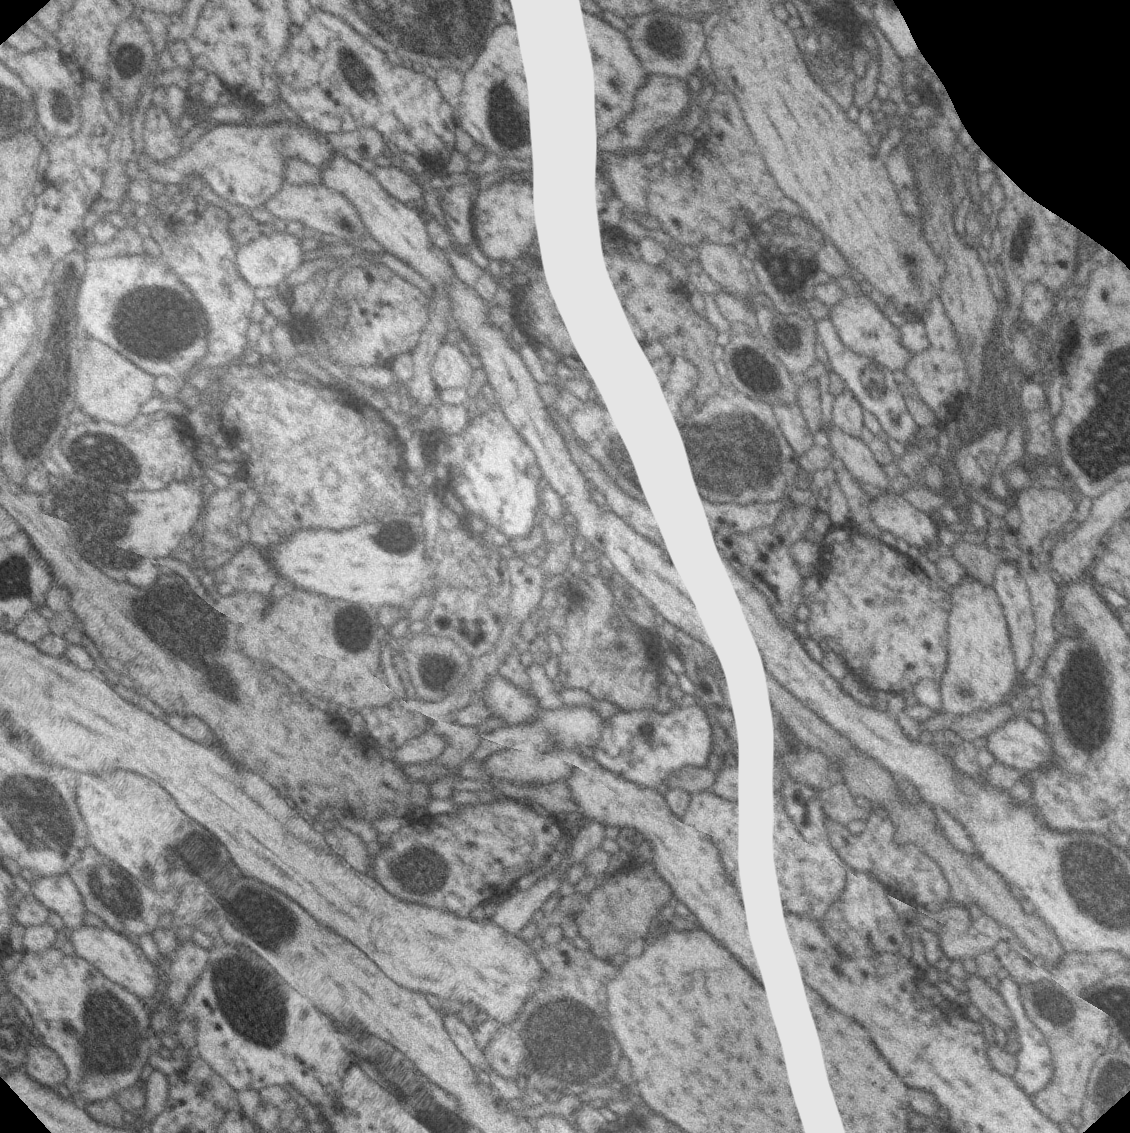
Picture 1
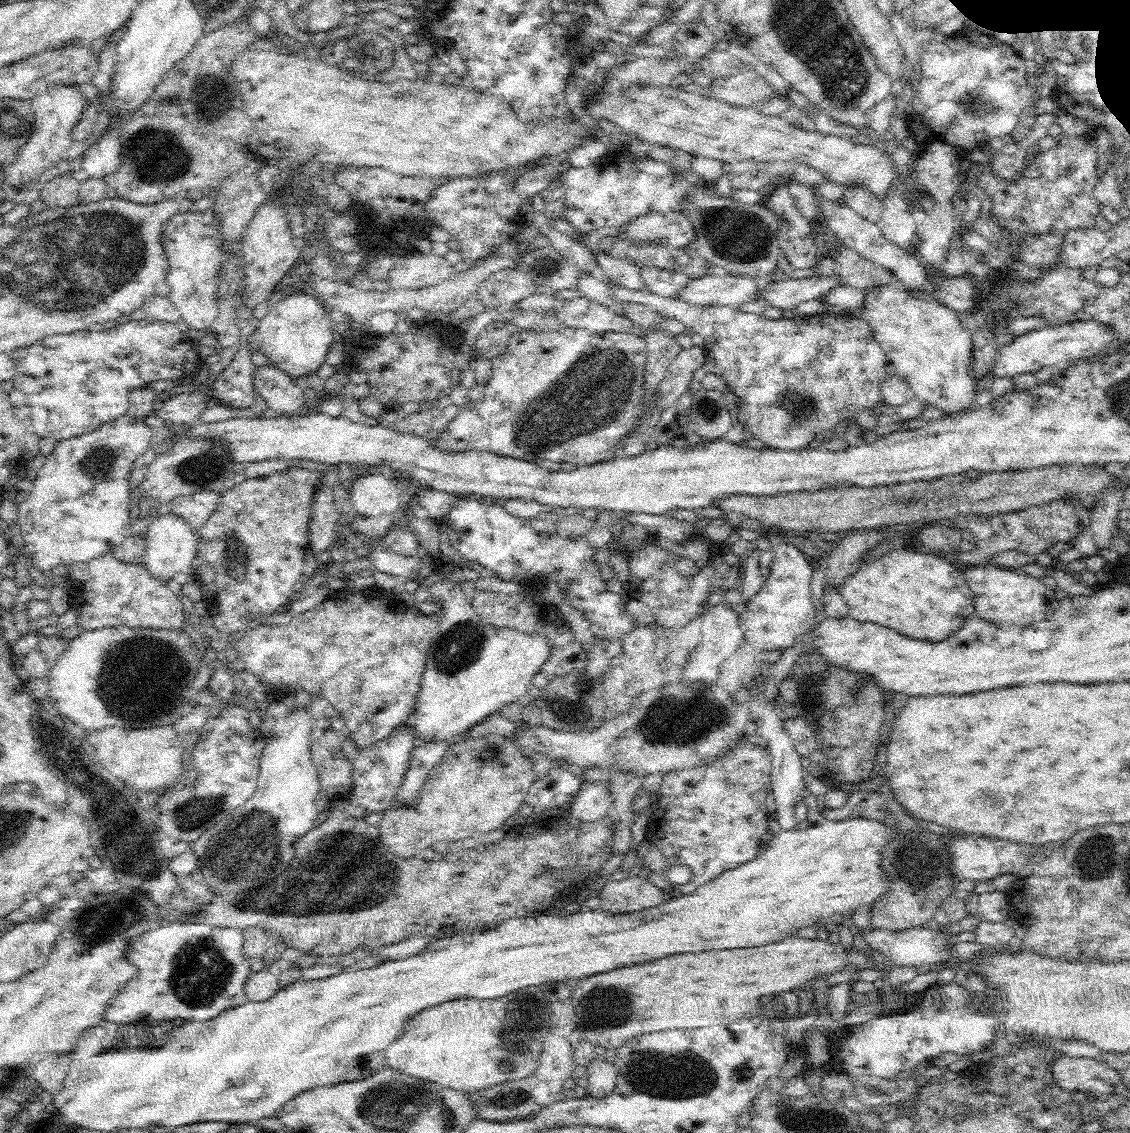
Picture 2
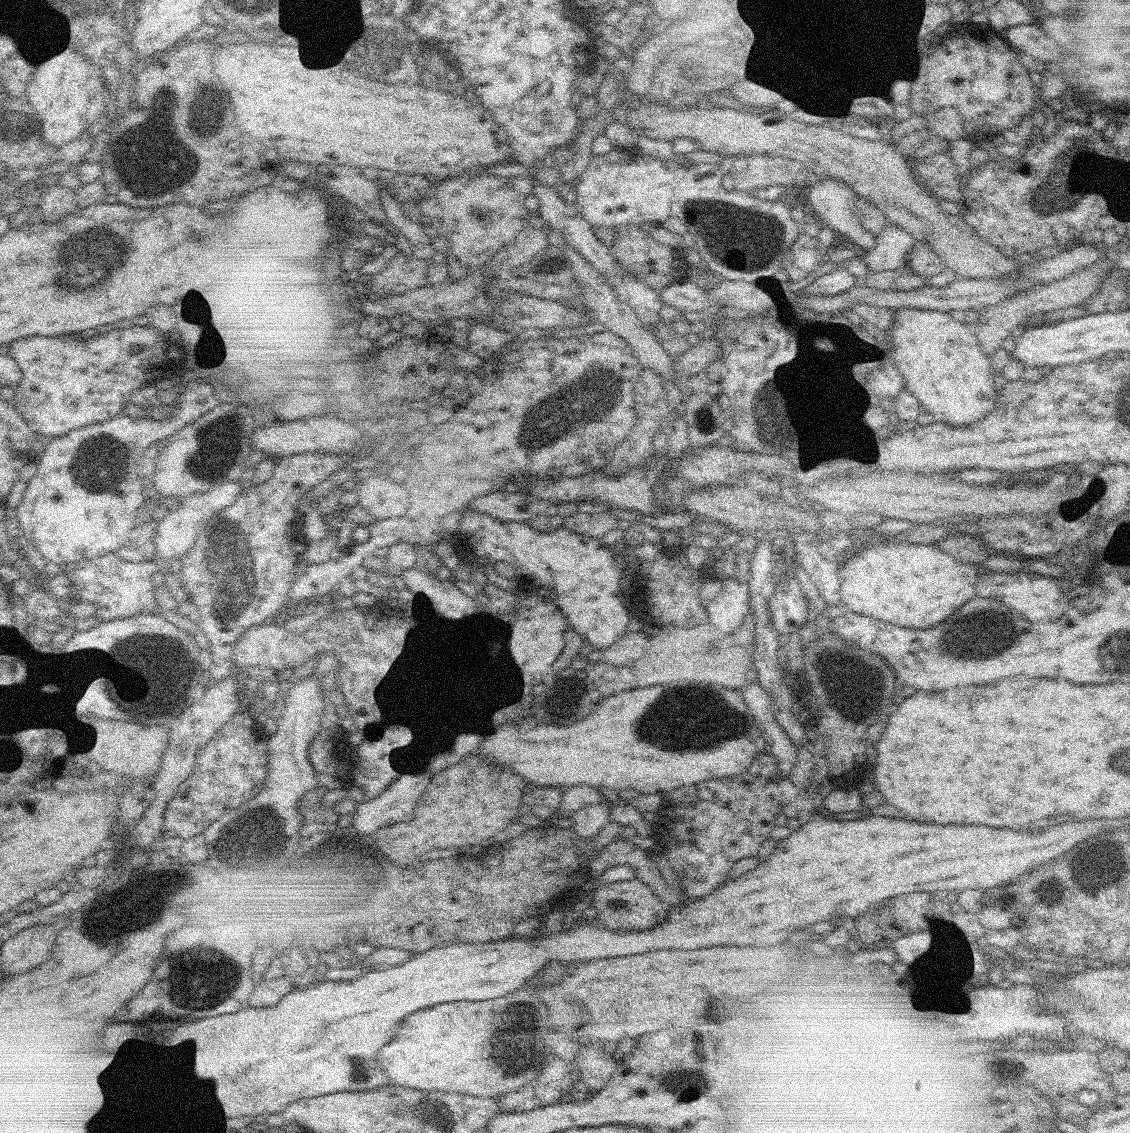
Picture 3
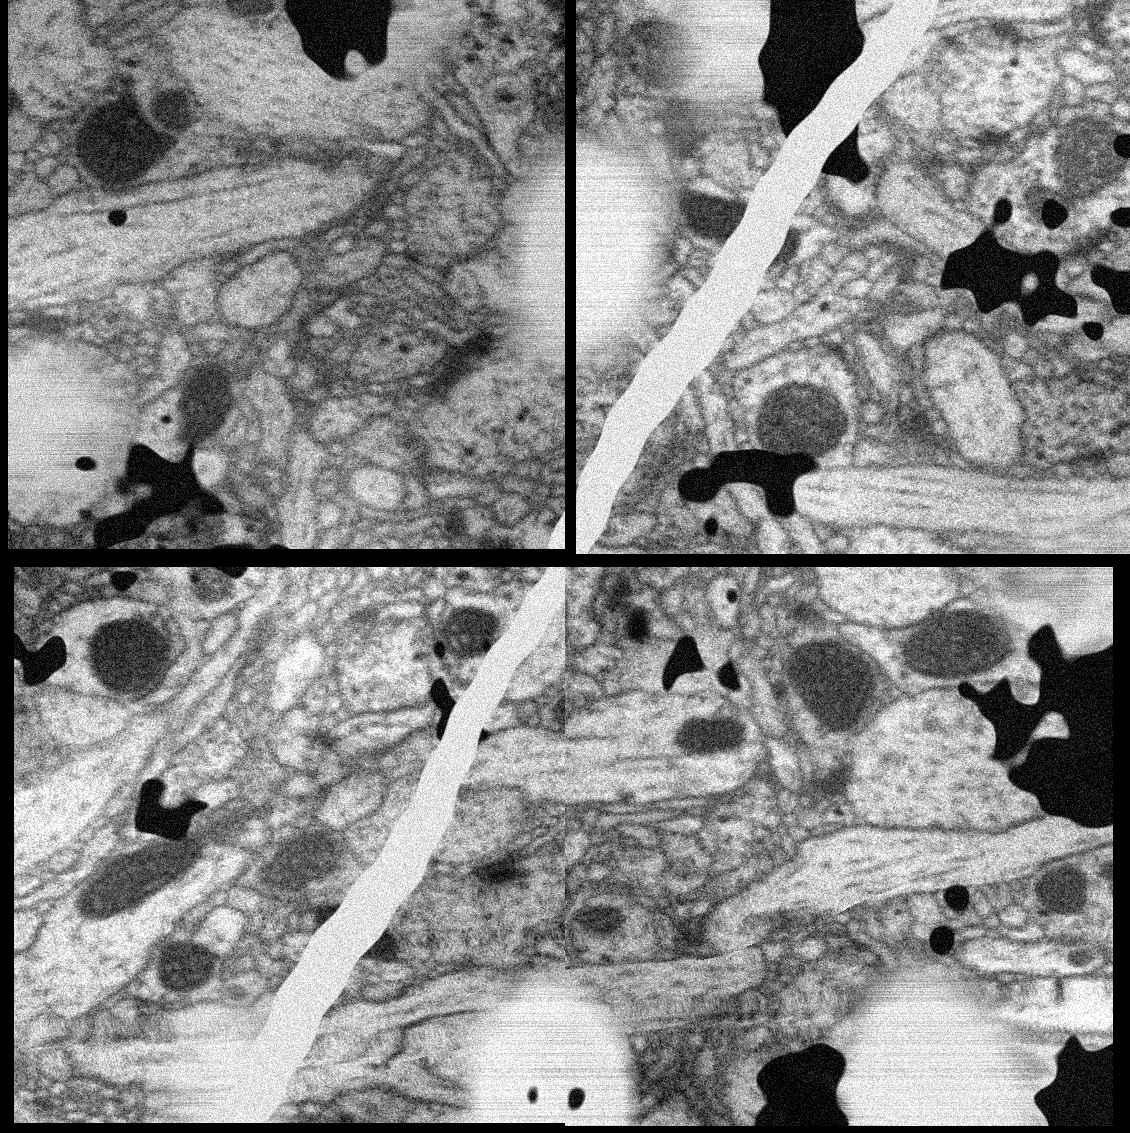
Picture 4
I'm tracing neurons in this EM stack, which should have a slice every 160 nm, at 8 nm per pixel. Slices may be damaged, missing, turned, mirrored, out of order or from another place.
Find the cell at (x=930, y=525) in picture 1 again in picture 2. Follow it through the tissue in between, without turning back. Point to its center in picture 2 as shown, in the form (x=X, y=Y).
(x=788, y=294)

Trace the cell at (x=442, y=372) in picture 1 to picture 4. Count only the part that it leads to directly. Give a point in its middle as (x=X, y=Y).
(x=373, y=487)

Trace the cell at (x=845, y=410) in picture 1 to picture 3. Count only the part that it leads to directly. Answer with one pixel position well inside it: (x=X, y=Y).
(x=685, y=296)

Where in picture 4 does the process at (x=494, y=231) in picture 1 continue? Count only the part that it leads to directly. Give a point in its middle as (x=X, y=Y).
(x=256, y=295)

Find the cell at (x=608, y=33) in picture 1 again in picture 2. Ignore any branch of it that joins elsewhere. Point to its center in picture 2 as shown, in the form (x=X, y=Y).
(x=193, y=242)

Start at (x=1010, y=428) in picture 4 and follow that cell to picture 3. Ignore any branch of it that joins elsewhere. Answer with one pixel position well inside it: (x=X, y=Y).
(x=939, y=359)

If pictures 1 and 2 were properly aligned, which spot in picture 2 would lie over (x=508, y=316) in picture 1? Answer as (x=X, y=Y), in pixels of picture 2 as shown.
(x=366, y=415)

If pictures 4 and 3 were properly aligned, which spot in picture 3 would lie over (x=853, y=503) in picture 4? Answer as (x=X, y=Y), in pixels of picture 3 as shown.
(x=841, y=498)

